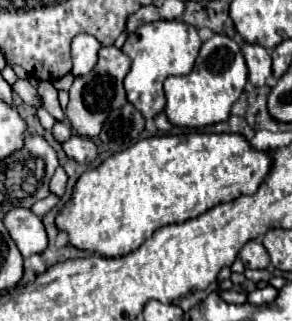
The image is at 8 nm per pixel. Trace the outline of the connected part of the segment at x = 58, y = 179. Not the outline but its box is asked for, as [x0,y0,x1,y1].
[50,166,68,196]

